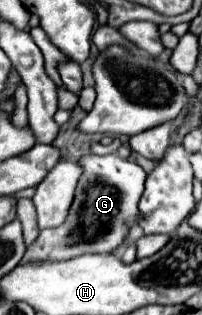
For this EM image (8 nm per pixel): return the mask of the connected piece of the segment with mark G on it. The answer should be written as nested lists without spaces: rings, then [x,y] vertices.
[[[85,154],[77,162],[83,168],[83,176],[79,178],[79,184],[75,188],[75,198],[69,208],[67,220],[57,228],[41,230],[37,240],[27,246],[21,264],[25,264],[27,260],[71,260],[83,254],[113,252],[125,242],[131,228],[137,226],[137,204],[147,176],[145,170],[139,164],[123,160],[115,154]]]

